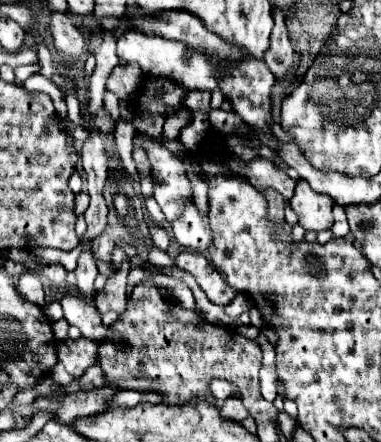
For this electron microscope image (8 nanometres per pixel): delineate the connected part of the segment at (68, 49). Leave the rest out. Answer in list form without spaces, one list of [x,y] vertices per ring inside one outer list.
[[[51,14],[51,34],[55,48],[65,58],[77,58],[85,52],[85,36],[65,14]]]

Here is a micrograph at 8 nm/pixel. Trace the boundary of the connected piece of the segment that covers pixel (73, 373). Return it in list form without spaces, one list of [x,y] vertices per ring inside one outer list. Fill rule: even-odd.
[[[65,340],[57,344],[57,364],[53,366],[51,378],[59,384],[69,384],[79,378],[89,366],[97,364],[97,348],[91,340]]]

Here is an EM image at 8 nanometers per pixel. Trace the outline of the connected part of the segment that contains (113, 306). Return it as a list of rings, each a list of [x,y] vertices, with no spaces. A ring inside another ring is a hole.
[[[117,272],[115,276],[111,276],[105,284],[105,288],[101,292],[97,292],[95,296],[95,308],[103,314],[103,312],[119,312],[123,314],[127,308],[127,278],[125,274]]]

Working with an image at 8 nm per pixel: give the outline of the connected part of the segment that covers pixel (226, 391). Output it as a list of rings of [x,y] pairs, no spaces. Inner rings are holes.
[[[215,378],[215,380],[211,380],[211,382],[209,382],[209,392],[211,392],[211,396],[213,396],[213,398],[217,398],[217,400],[225,400],[225,398],[239,398],[239,396],[241,396],[237,386],[231,386],[227,380],[219,380],[219,378]]]

